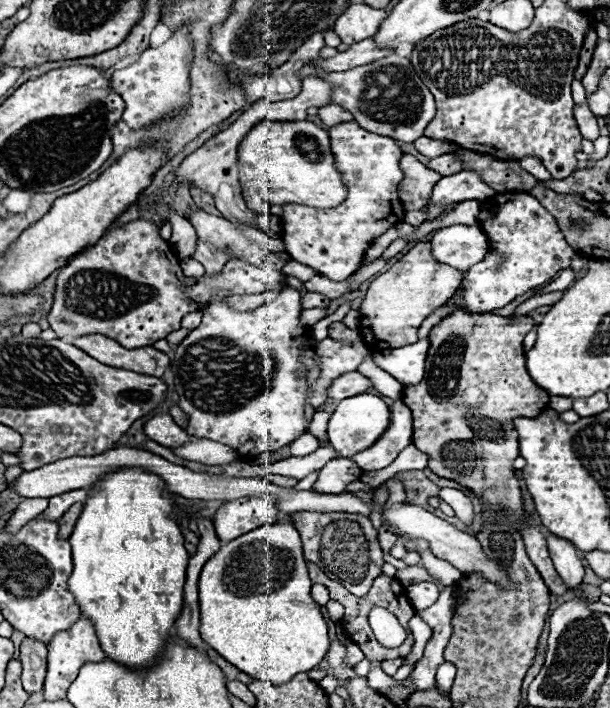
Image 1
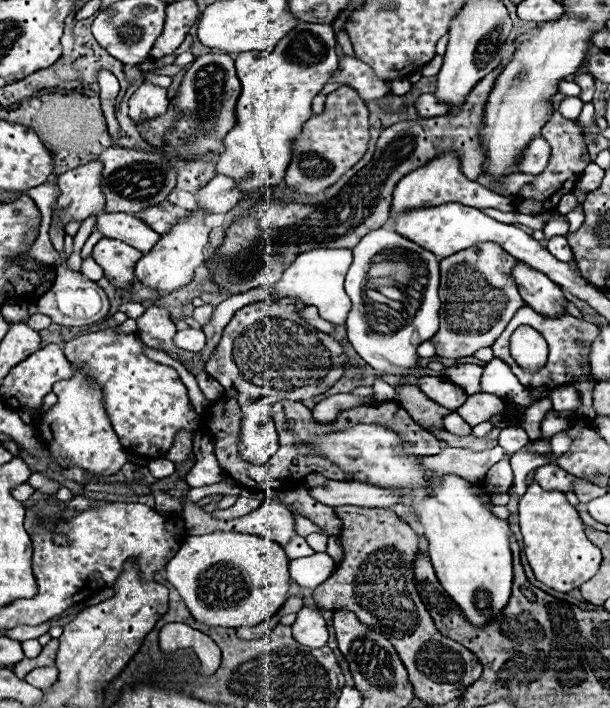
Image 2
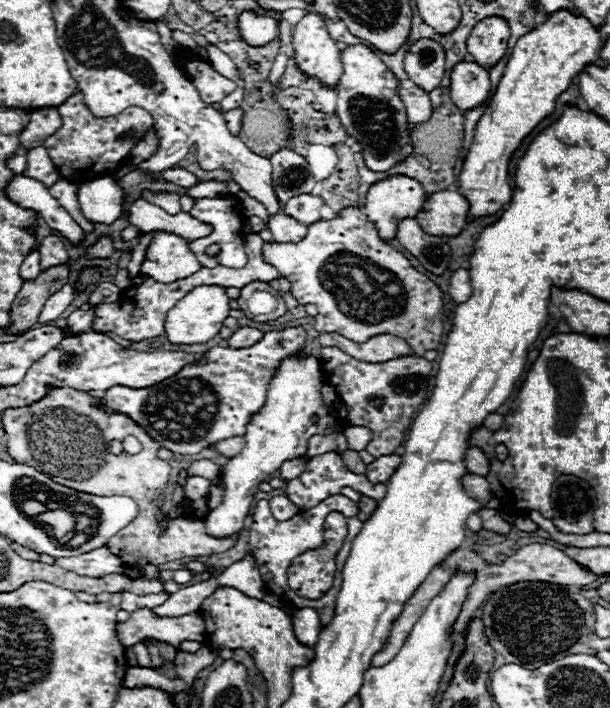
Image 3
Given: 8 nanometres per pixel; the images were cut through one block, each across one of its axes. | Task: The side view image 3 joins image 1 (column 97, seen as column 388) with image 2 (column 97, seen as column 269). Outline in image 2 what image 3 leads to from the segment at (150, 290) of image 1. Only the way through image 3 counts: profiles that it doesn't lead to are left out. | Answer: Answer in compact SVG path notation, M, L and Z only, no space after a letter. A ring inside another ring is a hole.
M102 238L94 246L92 256L104 268L104 274L110 278L110 282L116 288L134 290L132 288L132 284L136 284L134 264L138 262L138 258L142 258L142 252L138 252L136 248L130 248L128 244L122 244L120 240Z

